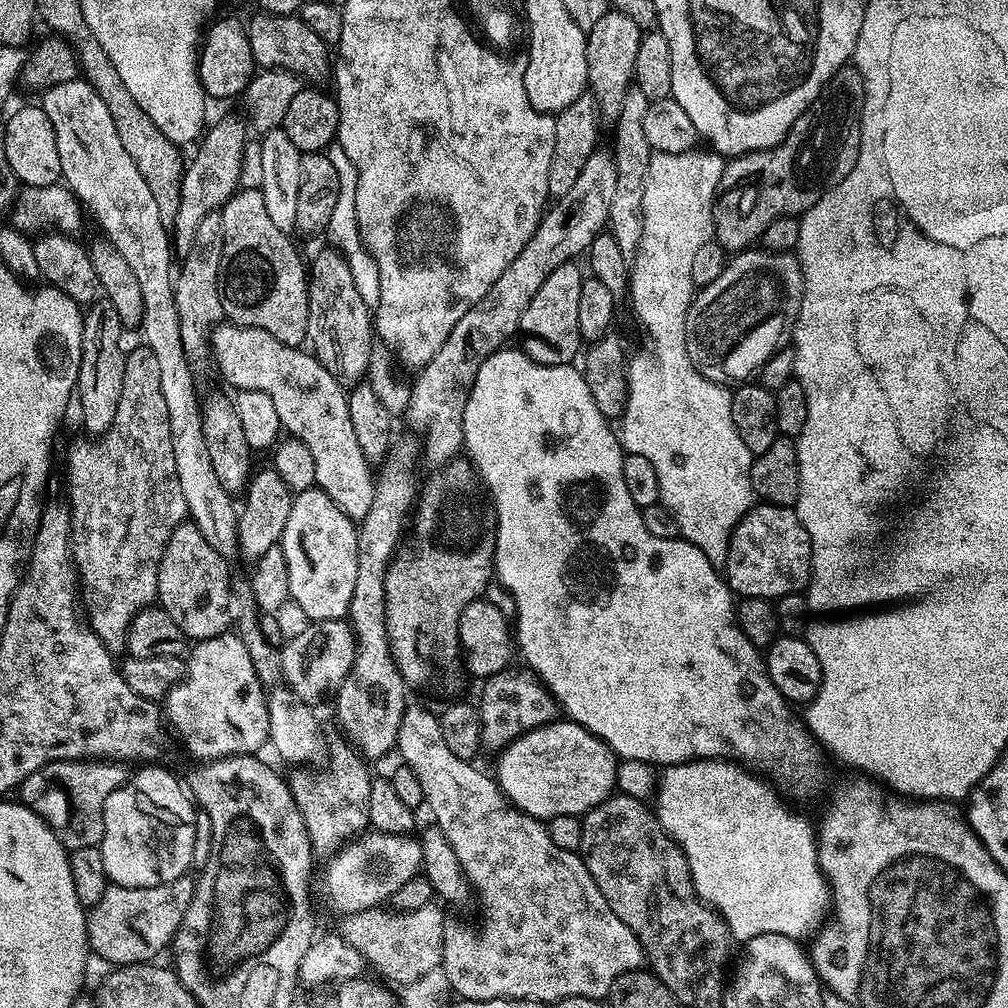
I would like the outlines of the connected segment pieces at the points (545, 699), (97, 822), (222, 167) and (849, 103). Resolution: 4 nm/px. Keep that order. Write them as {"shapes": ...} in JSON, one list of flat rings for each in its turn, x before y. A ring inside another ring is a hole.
{"shapes":[[[509,667,503,672,487,677,483,681,484,689,480,692,478,707,482,722,481,745,492,754,499,753,530,730,540,728,543,724,551,724,558,716,558,705,548,695,543,684,536,675,523,667]],[[56,760,30,774,20,783,19,799,37,810,44,810,48,804,48,788,64,787,68,792,80,792,72,800,72,808,76,813,68,824,68,833,63,833,62,840,69,849,95,848,104,833,102,801,128,779,129,769,124,768,127,767,123,763,114,760]],[[224,116,211,128,212,125,203,133,195,149,196,157,187,161,184,177,180,180,180,206,170,228,174,252,180,258,187,255,193,245,198,226,202,226,211,212,219,212,240,188,239,175,242,174,244,148,250,141,250,135,236,116]],[[854,66,840,68,828,80,827,86,820,91,820,99,813,102,794,122,794,126,786,134,780,144,774,145,766,152,748,152,745,156,729,159,724,165,724,173,720,179,721,187,716,204,712,207,712,226,715,243,720,244,725,253,735,254,751,249,759,241,761,234,774,222,774,218,783,216,799,217,822,194,826,194,834,186,850,174,860,149,860,111,864,108,864,79]]]}

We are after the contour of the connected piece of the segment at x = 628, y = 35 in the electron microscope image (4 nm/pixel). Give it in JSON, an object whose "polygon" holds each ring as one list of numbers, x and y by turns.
{"polygon":[[609,10,602,14,602,19,594,22,592,28,586,32,586,66,588,67,588,88,592,96,598,102,601,117,605,121,615,122,620,117,622,110,622,98,626,98,626,90,633,87,634,84,634,62,638,59,638,42,642,35,642,30,638,22,633,22,626,18,626,14]]}

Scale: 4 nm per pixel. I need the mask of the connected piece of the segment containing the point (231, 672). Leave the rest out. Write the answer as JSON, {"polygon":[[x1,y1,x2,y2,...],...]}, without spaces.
{"polygon":[[231,631,199,641,186,660,186,675,173,686,162,701,162,712,169,721,184,728,184,744,196,762,221,760,223,756,251,756,269,743,266,689,260,684,242,638]]}

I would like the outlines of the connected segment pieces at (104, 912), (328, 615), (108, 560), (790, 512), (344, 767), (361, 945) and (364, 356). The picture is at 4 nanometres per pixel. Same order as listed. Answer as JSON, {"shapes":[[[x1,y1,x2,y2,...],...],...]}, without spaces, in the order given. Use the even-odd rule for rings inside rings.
{"shapes":[[[191,875,180,876,172,884,159,884,149,888,130,888,109,883,102,894,101,901,91,908,88,917,88,946,104,960,109,960,112,966,127,966,129,964,146,964,157,959,160,951,167,949,182,926,182,918,186,918,186,910,194,898,196,880]],[[313,486,305,490,305,492,295,493,292,505,290,506,290,518,286,518,286,530,282,530,282,538,278,546,286,558,286,574,290,578,290,590,288,591,288,595,291,603,293,605,296,603,297,606,300,607,301,614,309,616,307,619,312,622,345,619,348,615,348,603,350,602,350,598,354,598,354,582,358,578,358,554,360,551,358,550,358,528,354,521,352,521,325,492]],[[137,346,124,357,124,385,122,386,122,398,118,398,118,414,114,414,114,422,110,430,95,440,83,438,68,452,68,496,66,503,72,511,72,557,76,563,76,575,80,577,80,596,82,608,86,613,86,619,94,634,104,641,108,651,113,654,123,653,128,643,128,627,132,619,143,608,149,607,157,599,156,587,158,586,158,570,160,559,164,553,166,542,170,542,170,534,178,525,185,523,188,515,185,498,182,498,181,487,178,484,178,473,174,466,173,443,170,436,169,415,166,412,165,399,161,391,161,375,158,370,157,359,150,349]],[[763,502,749,508,732,532,722,575,728,587,740,598,753,596,775,602,791,592,803,593,807,589,808,579,812,577,812,543,798,514,791,507]],[[347,742,331,745,327,753,327,766,328,769,317,776,311,776,308,770,296,770,290,776,292,797,296,799,296,808,304,820,313,851,318,854,322,852,326,858,369,827,370,786,374,779,373,773,368,773,369,765]],[[430,903,422,906,422,910,392,910,389,911,389,916,380,906,368,908,365,912,349,912,341,919,344,921,341,922,338,932,347,944,354,946,354,950,364,956,371,967,373,964,385,976,385,981,393,980,396,986,403,986,441,966,446,917,443,912,445,909,436,907,435,903]],[[331,246,310,260,308,273,308,339,311,355,342,386,361,383,368,375,374,343,374,316,354,286,350,266]]]}

